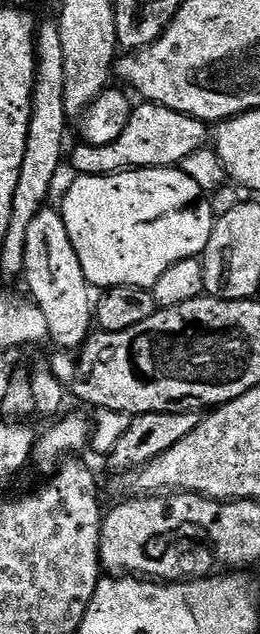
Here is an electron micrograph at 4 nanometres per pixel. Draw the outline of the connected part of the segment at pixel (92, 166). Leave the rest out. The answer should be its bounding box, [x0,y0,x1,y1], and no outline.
[68,103,207,177]

